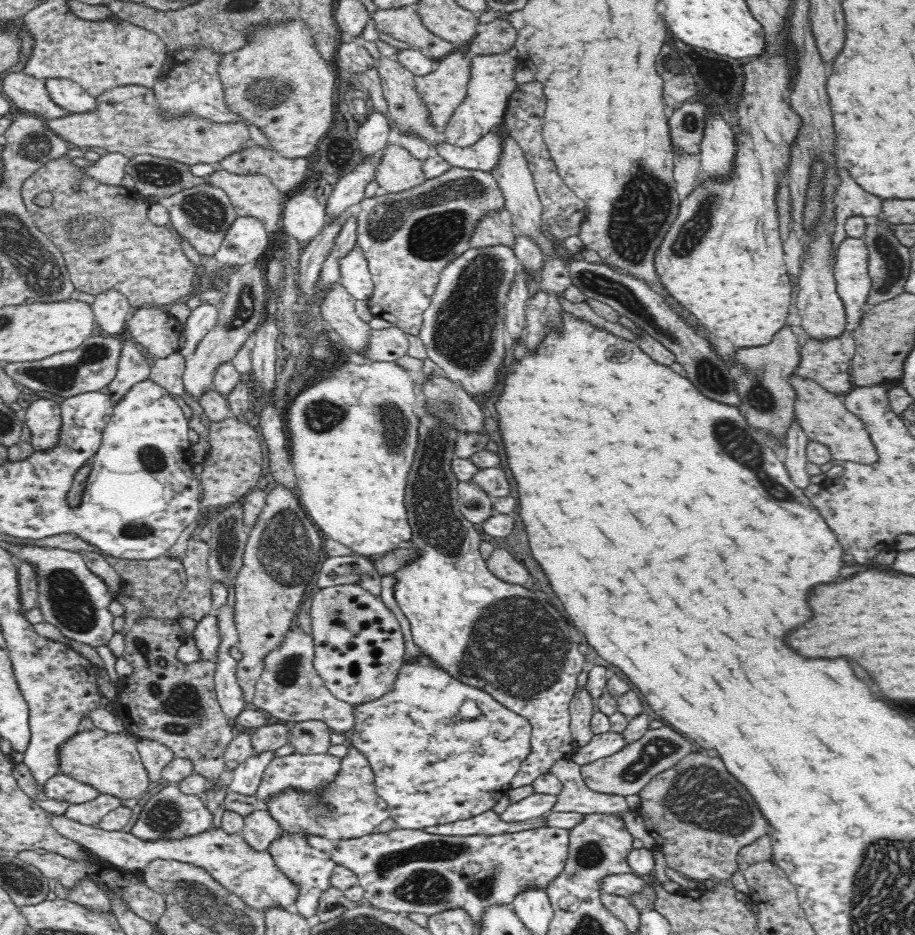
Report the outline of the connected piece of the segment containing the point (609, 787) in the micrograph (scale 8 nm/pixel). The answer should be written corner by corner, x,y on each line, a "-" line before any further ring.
663,725
658,729
648,729
640,740
626,745
612,756
581,766
581,775
586,786
594,792
618,796
638,795
652,777
678,764
678,761
690,754
693,748
686,738
676,733
670,726

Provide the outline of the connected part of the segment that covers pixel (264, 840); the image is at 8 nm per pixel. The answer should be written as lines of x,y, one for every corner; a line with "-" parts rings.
267,808
255,809
243,819
244,828
240,832
254,850
267,850
274,840
286,834

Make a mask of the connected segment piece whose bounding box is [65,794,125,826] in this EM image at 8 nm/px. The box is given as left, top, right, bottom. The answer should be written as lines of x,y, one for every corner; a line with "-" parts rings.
99,794
96,798
80,804
69,804
65,810
68,819
80,824
97,825
111,810
122,807
125,800
111,794

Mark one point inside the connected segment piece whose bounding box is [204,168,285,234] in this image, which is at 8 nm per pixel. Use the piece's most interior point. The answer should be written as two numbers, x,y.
255,195

